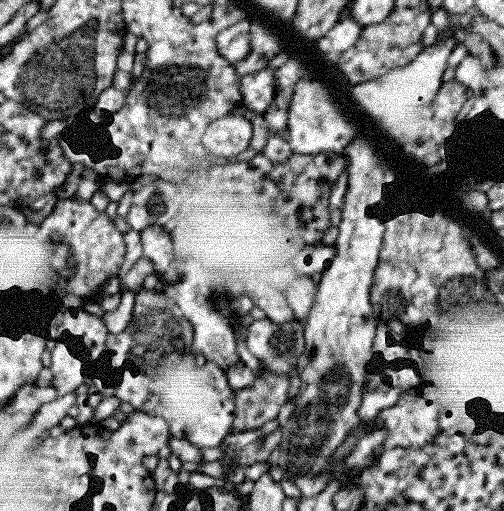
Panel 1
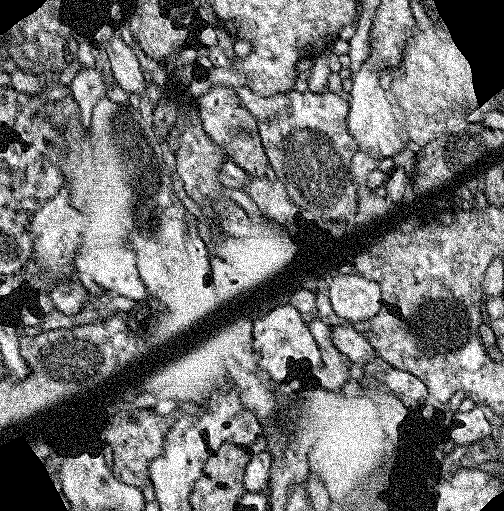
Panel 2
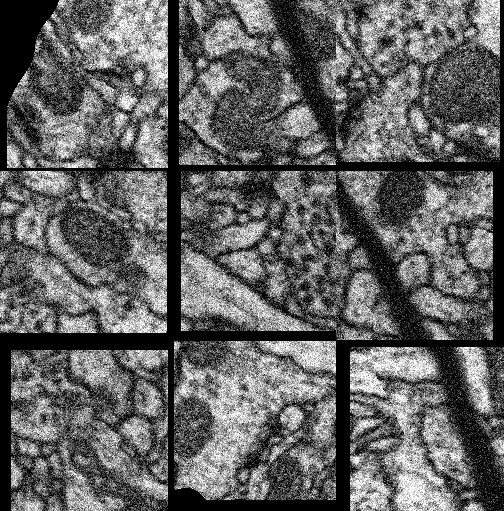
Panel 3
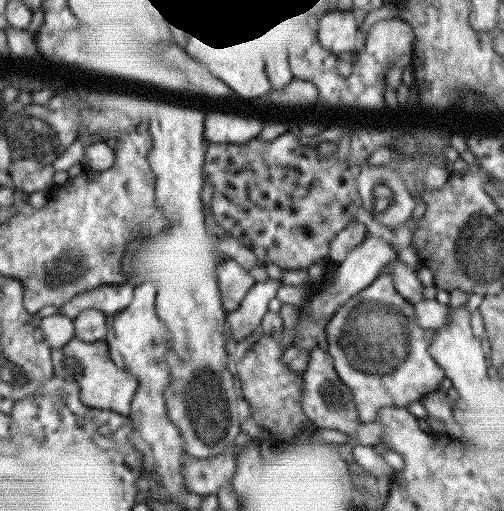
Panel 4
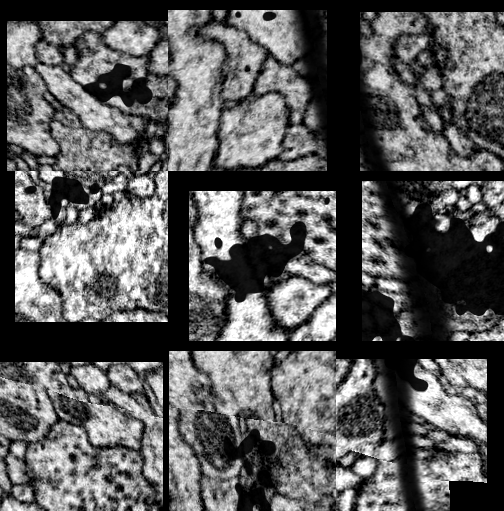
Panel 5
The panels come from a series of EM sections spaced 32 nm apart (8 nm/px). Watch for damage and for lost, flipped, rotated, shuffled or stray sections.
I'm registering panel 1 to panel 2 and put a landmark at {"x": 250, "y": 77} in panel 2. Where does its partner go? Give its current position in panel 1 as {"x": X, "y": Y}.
{"x": 161, "y": 438}

